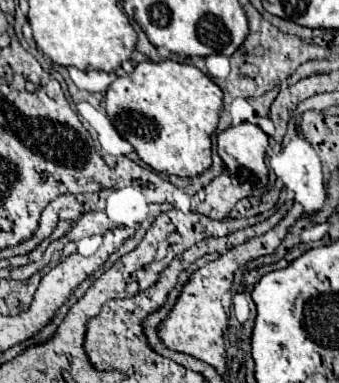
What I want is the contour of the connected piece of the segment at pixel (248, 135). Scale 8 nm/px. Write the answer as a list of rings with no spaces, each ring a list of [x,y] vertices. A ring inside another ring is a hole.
[[[243,122],[229,126],[217,136],[217,152],[227,170],[239,180],[251,186],[267,186],[269,172],[265,166],[265,152],[269,136],[255,124]]]

